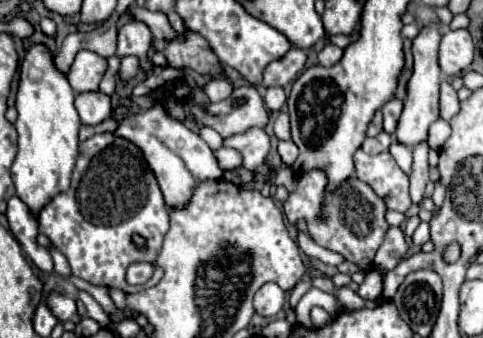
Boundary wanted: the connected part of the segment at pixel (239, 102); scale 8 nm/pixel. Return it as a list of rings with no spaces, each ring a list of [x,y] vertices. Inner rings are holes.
[[[253,86],[235,88],[227,100],[209,104],[209,108],[195,106],[193,102],[185,106],[191,110],[197,122],[215,128],[223,138],[245,132],[253,126],[265,128],[267,124],[265,102]]]

